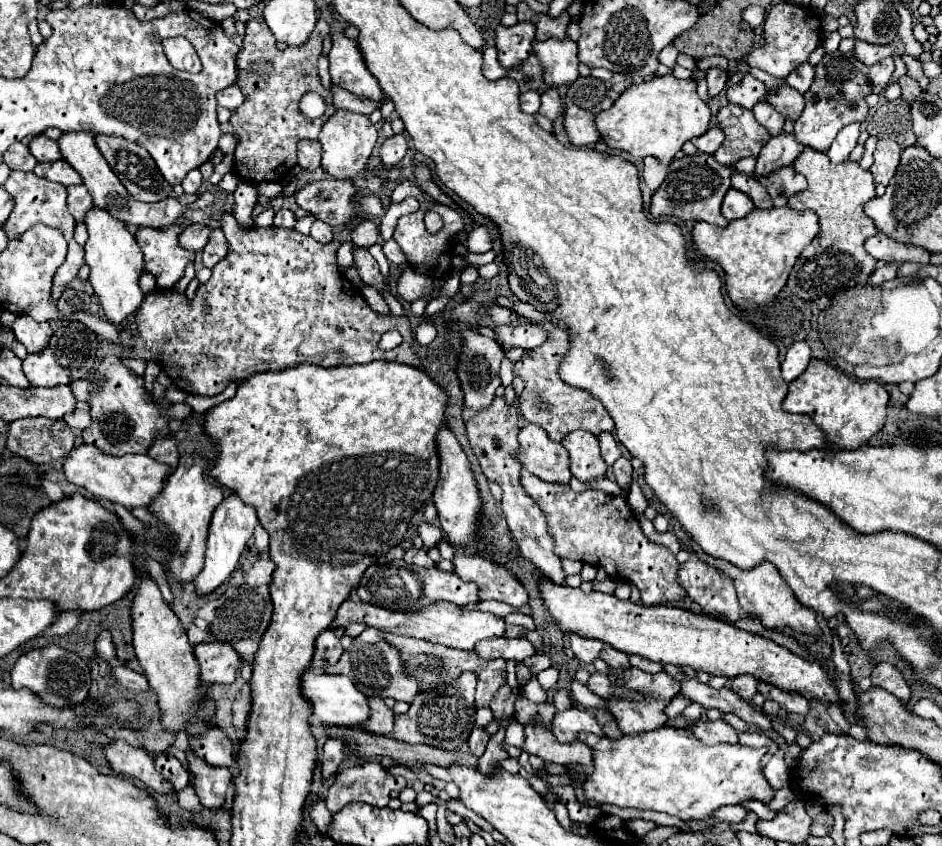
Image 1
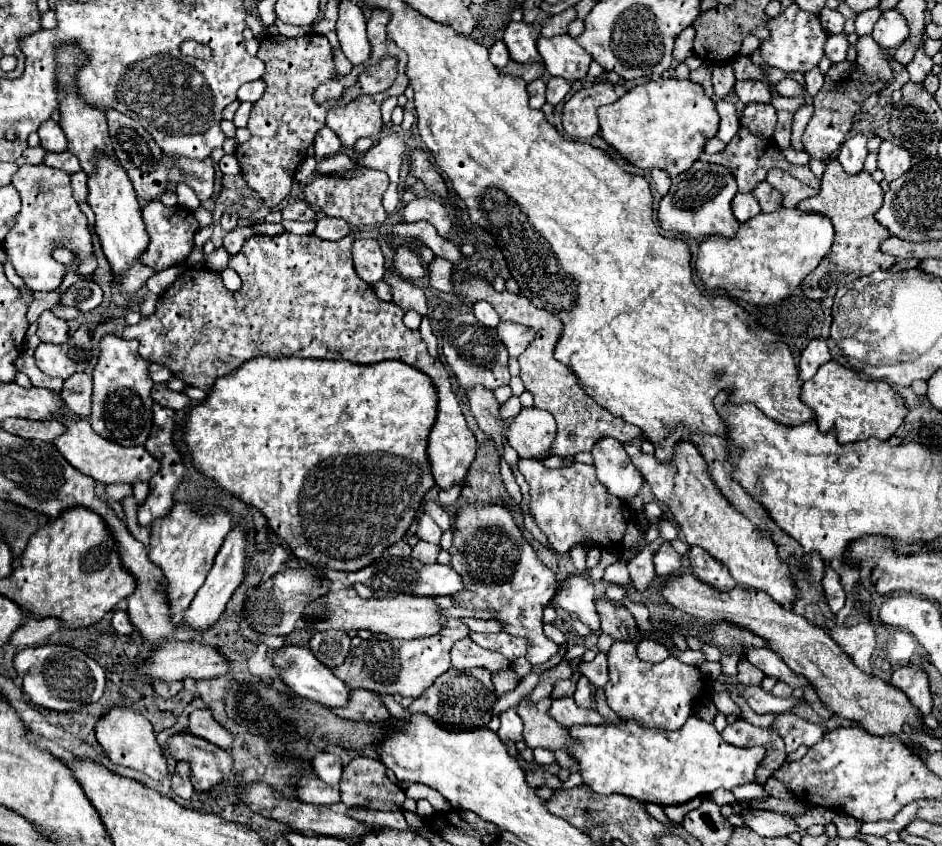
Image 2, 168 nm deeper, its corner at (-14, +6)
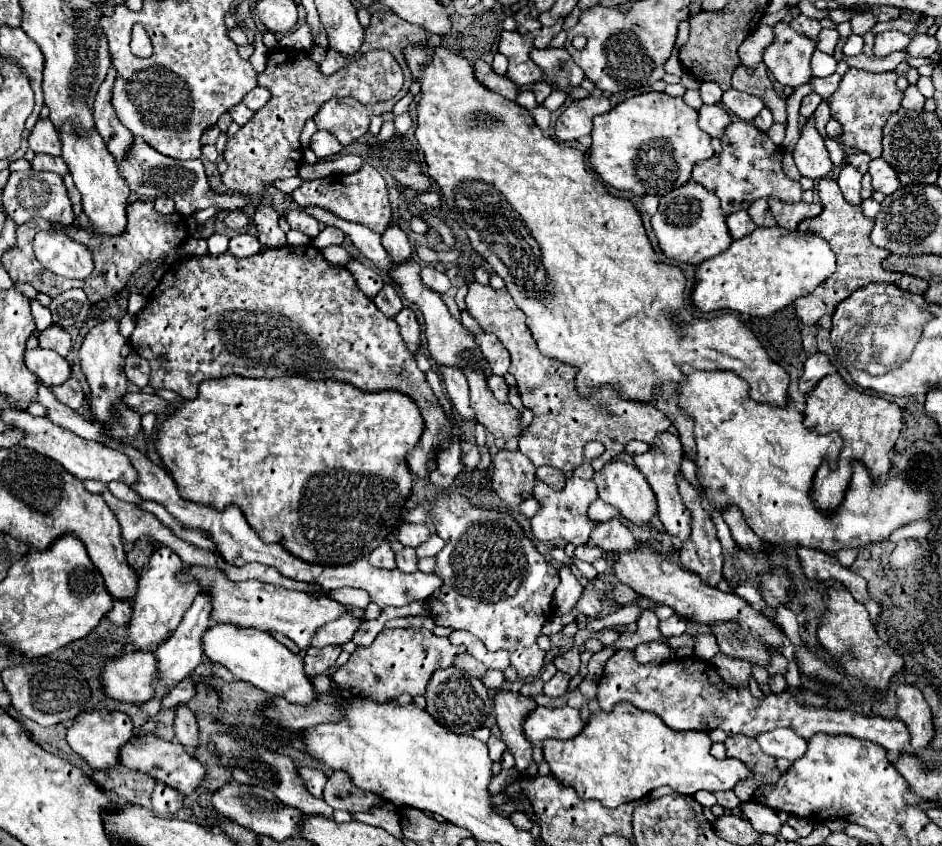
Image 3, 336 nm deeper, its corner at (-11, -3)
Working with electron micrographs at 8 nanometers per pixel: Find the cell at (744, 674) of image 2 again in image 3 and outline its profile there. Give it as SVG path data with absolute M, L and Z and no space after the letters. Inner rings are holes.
M716 653L712 657L712 665L718 669L718 673L722 675L722 679L730 685L740 685L740 683L748 683L750 675L752 675L752 665L744 663L744 659L728 659L728 655L720 655Z

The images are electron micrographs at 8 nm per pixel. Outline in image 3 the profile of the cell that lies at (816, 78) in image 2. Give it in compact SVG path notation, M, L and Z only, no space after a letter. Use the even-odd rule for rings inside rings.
M810 93L810 95L806 95L804 99L802 99L802 107L800 107L800 115L804 115L806 119L816 111L816 107L820 105L820 101L822 101L822 97L820 95L816 95L816 93Z

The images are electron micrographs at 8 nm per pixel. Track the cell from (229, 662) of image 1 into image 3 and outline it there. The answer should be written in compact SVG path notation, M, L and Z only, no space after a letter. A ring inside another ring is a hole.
M122 653L106 661L100 673L100 687L106 697L124 703L144 703L152 695L158 665L152 653Z

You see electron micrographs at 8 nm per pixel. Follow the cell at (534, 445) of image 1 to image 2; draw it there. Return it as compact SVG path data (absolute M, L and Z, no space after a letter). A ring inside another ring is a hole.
M523 408L509 424L507 442L517 450L519 458L549 458L551 456L551 442L555 438L555 418L549 412L539 408Z

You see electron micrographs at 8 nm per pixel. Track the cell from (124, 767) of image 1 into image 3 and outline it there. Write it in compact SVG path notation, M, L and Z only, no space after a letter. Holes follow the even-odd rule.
M96 709L92 713L82 713L74 719L74 723L66 731L66 743L74 753L84 757L84 761L92 769L108 769L118 767L118 753L124 743L132 739L132 721L122 711L108 711L108 709Z

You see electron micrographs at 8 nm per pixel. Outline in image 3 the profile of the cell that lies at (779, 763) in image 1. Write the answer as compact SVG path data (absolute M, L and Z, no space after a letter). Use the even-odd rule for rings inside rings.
M774 729L756 737L762 751L770 757L784 757L788 761L796 761L806 753L808 743L788 729Z

